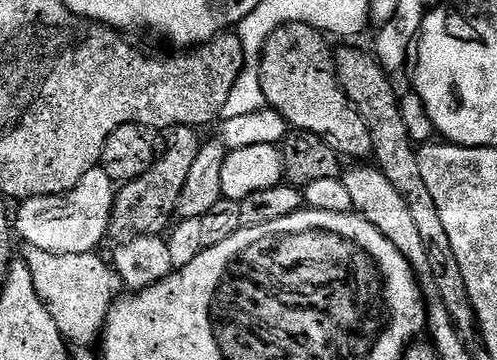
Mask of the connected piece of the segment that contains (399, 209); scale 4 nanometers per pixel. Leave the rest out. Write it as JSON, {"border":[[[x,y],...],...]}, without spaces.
{"border":[[[354,164],[350,171],[341,175],[344,187],[348,188],[348,193],[352,198],[353,213],[361,214],[374,228],[380,228],[392,244],[408,260],[415,273],[424,274],[429,271],[430,261],[428,260],[428,248],[424,244],[424,236],[416,229],[416,223],[408,209],[408,204],[400,197],[400,192],[396,192],[396,187],[380,172],[374,164]]]}

